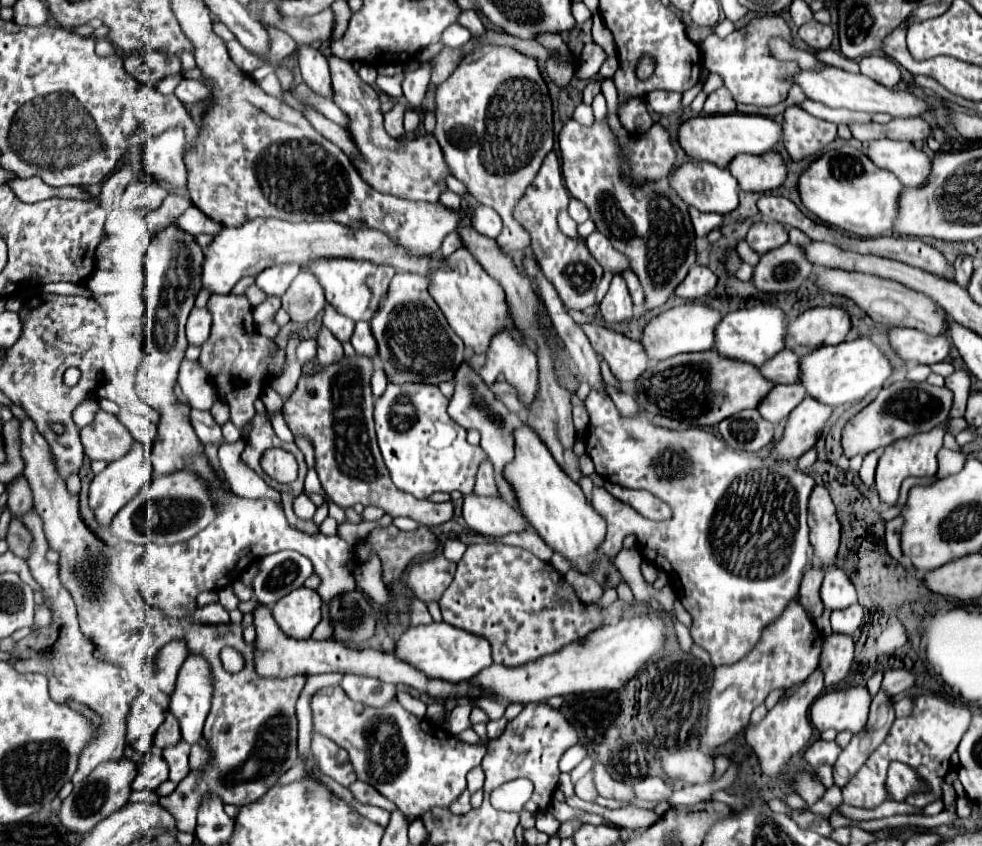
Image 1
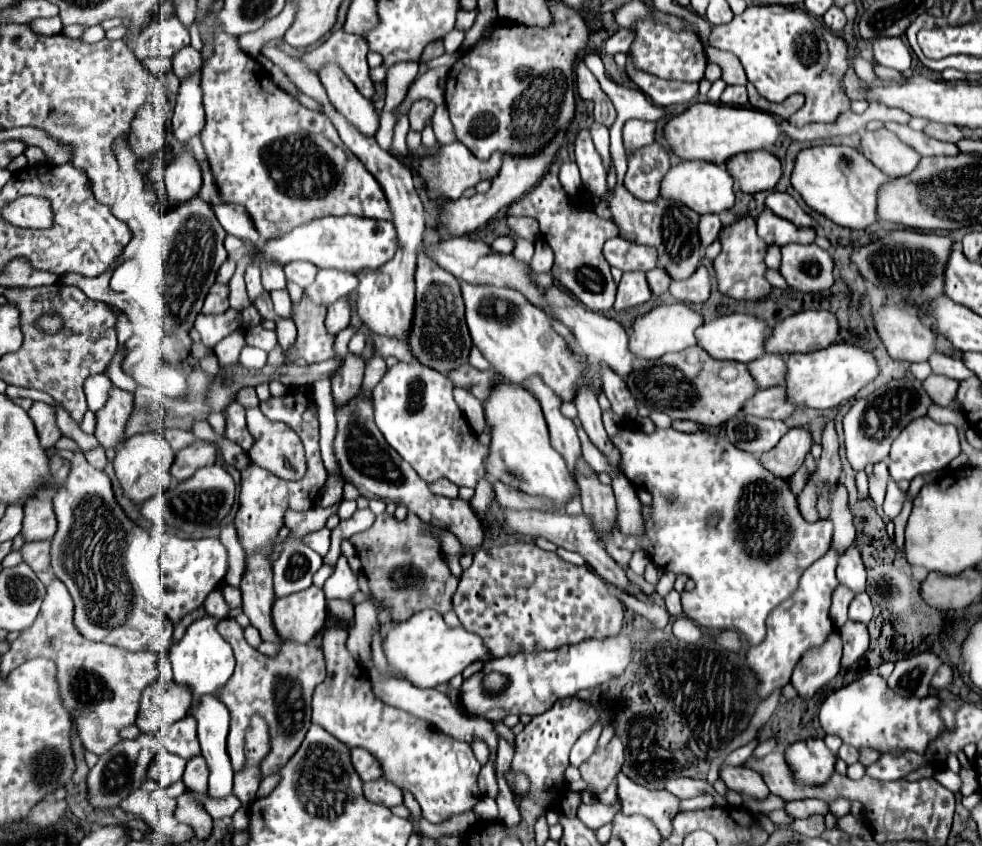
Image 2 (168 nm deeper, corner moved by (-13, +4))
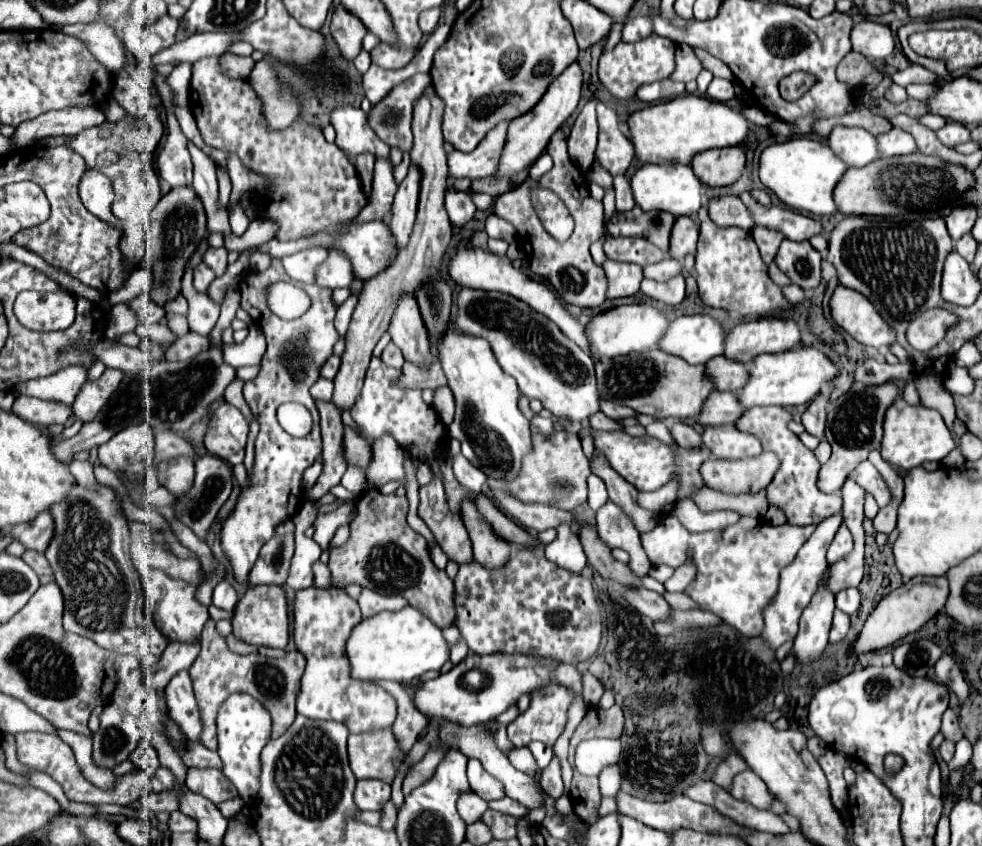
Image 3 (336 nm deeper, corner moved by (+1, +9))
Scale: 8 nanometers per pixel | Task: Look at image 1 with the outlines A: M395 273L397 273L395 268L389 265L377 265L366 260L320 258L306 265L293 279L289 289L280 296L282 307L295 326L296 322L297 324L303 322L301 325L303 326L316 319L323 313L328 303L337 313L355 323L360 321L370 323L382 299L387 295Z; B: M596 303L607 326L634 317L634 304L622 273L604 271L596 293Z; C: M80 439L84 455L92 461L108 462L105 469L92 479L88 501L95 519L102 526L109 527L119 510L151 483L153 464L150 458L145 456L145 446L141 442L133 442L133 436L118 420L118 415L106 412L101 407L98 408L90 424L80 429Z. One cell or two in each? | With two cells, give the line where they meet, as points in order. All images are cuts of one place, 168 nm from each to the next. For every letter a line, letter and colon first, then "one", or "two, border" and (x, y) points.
A: two, border (303, 268), (315, 276), (328, 302)
B: two, border (614, 273), (607, 289), (598, 305)
C: two, border (133, 442), (122, 456), (108, 463)

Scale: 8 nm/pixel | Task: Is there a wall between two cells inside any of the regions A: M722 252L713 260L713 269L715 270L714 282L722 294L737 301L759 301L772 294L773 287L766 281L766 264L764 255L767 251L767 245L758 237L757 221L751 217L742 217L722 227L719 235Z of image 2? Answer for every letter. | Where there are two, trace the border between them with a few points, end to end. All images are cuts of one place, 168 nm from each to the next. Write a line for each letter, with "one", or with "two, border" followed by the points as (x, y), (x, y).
A: one

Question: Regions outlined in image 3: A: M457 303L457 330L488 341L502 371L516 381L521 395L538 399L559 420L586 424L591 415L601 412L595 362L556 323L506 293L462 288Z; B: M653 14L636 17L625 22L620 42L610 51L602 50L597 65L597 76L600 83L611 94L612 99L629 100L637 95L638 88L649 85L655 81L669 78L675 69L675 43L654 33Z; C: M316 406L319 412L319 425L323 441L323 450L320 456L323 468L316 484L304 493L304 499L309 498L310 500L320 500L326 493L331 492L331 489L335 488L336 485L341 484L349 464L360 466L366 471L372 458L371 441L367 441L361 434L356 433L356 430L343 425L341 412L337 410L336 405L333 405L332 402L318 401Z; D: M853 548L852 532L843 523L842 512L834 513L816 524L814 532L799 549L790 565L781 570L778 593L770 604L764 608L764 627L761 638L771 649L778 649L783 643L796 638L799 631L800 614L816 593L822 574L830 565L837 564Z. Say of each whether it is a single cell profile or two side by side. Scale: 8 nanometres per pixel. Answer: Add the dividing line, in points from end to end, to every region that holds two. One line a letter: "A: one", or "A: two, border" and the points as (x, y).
A: one
B: two, border (653, 34), (634, 41), (620, 40)
C: two, border (345, 427), (342, 444), (343, 454), (348, 464)
D: two, border (842, 522), (826, 551), (826, 560), (830, 564)

